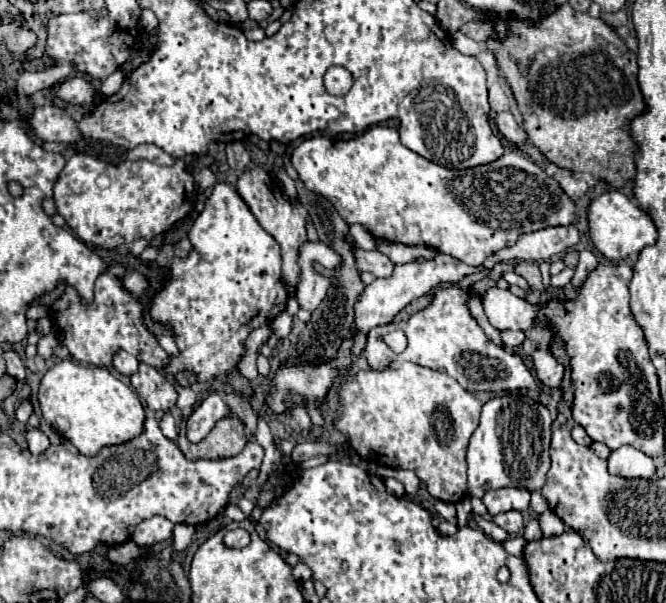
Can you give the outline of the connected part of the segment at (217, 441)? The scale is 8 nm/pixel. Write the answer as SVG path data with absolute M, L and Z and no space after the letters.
M236 416L222 418L214 430L198 444L192 444L186 440L184 428L180 428L178 434L178 448L188 460L218 460L218 458L230 458L234 454L240 454L242 448L246 446L246 434L244 434L244 424Z

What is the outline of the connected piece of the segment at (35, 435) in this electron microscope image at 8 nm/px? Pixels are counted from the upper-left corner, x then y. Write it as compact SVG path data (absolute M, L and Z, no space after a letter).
M38 428L28 430L26 432L26 440L28 440L28 446L30 446L30 452L32 454L42 454L50 446L48 436L42 430L38 430Z

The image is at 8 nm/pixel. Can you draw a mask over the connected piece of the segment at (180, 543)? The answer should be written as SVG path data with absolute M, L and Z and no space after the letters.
M174 524L174 530L172 530L174 556L180 554L182 550L186 550L186 546L190 544L192 534L194 534L194 526L190 526L190 524Z

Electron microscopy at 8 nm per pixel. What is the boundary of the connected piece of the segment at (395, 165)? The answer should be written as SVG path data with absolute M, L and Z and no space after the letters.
M372 126L352 140L328 140L322 136L308 138L292 152L292 166L304 186L326 198L346 224L360 224L374 238L386 242L434 248L440 254L454 256L470 266L480 266L490 254L514 246L524 232L576 224L576 208L572 200L562 192L554 178L520 150L506 150L502 158L484 166L450 170L406 148L398 138L396 128Z

